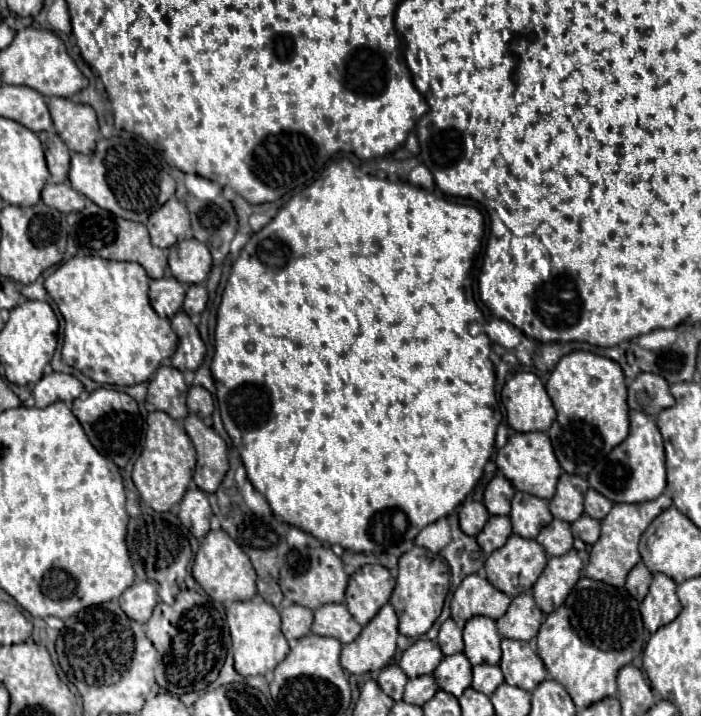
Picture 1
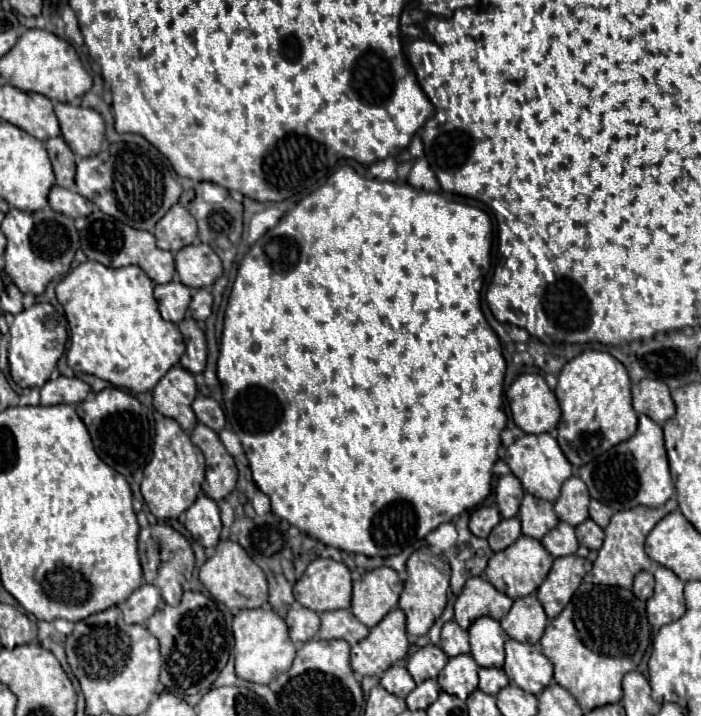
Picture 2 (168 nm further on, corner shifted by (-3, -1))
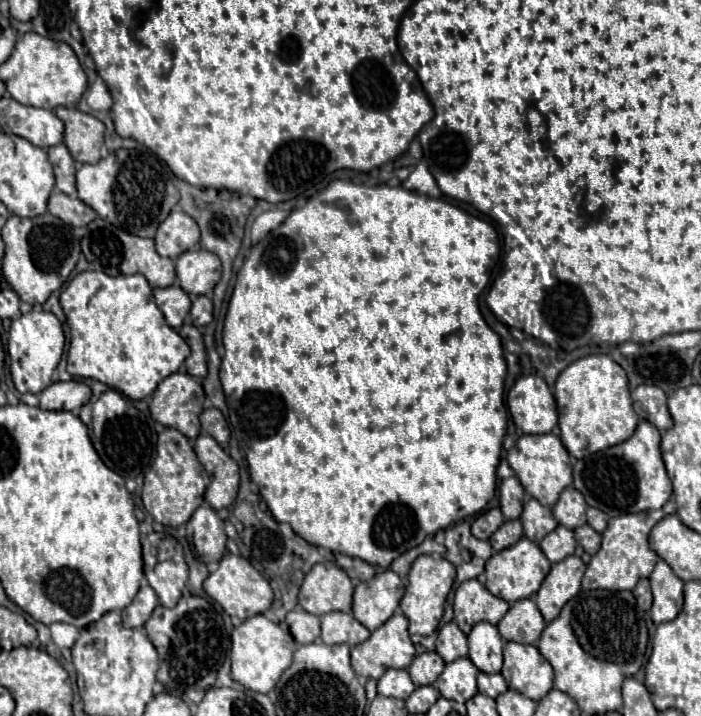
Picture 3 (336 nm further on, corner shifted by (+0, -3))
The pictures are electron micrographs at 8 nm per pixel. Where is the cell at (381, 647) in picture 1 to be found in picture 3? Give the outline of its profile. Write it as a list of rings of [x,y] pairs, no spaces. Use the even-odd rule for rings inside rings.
[[[398,609],[384,625],[380,625],[376,631],[372,631],[372,635],[350,649],[350,659],[352,659],[352,669],[356,675],[362,675],[366,679],[378,679],[384,675],[386,669],[394,667],[394,669],[402,669],[408,667],[414,659],[414,645],[410,641],[408,635],[408,619],[402,615],[402,611]]]

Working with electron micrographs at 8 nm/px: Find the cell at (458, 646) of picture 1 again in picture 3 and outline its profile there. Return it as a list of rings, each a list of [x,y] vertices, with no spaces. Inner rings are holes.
[[[450,621],[450,623],[440,627],[438,639],[436,639],[436,653],[442,655],[442,659],[446,663],[468,655],[466,635],[458,629],[458,625],[454,621]]]

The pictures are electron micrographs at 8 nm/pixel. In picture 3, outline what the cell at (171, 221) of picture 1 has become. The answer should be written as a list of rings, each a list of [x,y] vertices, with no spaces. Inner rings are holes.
[[[172,209],[170,215],[160,223],[154,243],[156,243],[156,251],[162,257],[176,259],[182,251],[194,249],[198,239],[200,239],[200,231],[196,221],[190,215]]]

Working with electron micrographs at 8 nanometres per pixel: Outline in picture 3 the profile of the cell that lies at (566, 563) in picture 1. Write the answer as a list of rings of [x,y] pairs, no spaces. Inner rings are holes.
[[[574,555],[552,565],[540,591],[534,595],[534,603],[538,605],[546,623],[556,619],[566,601],[570,601],[580,591],[580,579],[584,571],[584,561]]]

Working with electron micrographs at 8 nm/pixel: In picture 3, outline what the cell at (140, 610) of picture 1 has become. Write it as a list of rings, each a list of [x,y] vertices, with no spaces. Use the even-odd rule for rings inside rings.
[[[144,585],[138,595],[134,597],[134,601],[122,609],[122,621],[126,627],[134,627],[134,629],[142,629],[146,619],[152,615],[154,607],[158,605],[158,595],[154,593],[154,589],[150,585]]]

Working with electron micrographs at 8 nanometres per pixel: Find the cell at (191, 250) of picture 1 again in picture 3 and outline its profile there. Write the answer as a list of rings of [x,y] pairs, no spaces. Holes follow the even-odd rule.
[[[190,249],[176,259],[178,283],[190,295],[206,295],[212,291],[220,273],[220,259],[206,249]]]

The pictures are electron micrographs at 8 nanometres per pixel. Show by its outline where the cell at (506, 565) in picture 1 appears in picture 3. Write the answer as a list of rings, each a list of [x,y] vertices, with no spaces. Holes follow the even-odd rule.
[[[522,537],[516,545],[498,551],[496,555],[492,555],[486,563],[486,589],[500,597],[506,599],[508,603],[526,599],[530,595],[534,595],[540,587],[540,583],[544,581],[544,577],[550,571],[550,561],[546,559],[546,555],[542,555],[540,547],[536,543],[532,543],[530,539]]]

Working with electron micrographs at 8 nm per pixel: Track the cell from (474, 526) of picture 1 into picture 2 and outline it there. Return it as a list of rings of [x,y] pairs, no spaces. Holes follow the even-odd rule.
[[[479,507],[471,513],[471,523],[469,529],[473,535],[477,537],[487,537],[491,533],[491,529],[501,521],[501,513],[497,507]]]

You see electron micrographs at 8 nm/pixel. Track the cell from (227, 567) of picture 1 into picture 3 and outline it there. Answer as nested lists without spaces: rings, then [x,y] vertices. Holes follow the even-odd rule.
[[[226,553],[220,563],[218,563],[218,569],[212,571],[206,581],[204,581],[204,591],[222,605],[222,609],[230,615],[230,617],[236,617],[240,621],[244,621],[246,617],[252,617],[252,615],[258,615],[258,613],[264,613],[270,603],[272,603],[272,589],[270,589],[270,583],[240,555],[232,555],[232,553]]]

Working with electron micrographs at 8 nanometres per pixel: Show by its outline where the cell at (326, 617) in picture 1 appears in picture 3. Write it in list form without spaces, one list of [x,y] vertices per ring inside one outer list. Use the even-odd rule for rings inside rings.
[[[332,611],[320,617],[322,621],[322,643],[324,645],[336,645],[346,643],[350,647],[366,641],[370,637],[370,631],[354,619],[352,613]]]

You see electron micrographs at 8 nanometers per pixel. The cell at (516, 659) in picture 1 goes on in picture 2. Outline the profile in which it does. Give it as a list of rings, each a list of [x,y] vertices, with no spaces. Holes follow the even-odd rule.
[[[515,639],[505,641],[505,665],[503,671],[517,687],[527,693],[539,695],[553,679],[553,663],[541,653],[537,645],[519,643]]]

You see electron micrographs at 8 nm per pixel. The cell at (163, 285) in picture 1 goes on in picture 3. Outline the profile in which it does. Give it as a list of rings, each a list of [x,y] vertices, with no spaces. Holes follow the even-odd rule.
[[[178,285],[158,287],[158,289],[154,289],[154,299],[156,299],[156,305],[160,307],[160,311],[164,313],[168,325],[178,331],[184,325],[188,311],[190,311],[188,293]]]

